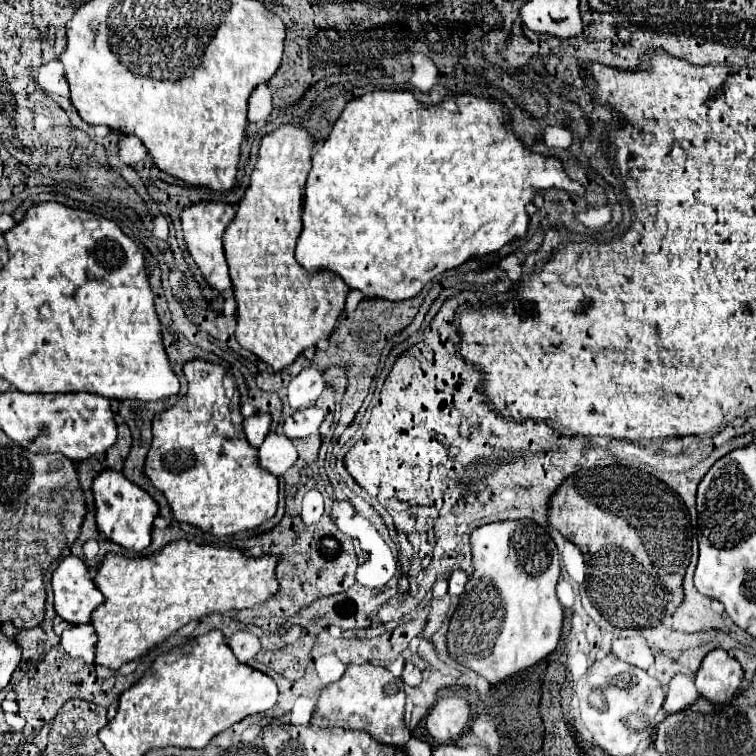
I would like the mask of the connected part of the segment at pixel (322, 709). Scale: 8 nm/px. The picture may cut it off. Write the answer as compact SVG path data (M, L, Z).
M347 665L345 675L321 691L311 723L317 727L361 729L371 733L373 739L383 745L403 747L411 739L409 729L403 725L403 711L405 691L401 677L393 677L389 669L379 665Z

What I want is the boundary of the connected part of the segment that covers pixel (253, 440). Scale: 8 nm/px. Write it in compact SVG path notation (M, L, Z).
M253 415L249 419L243 421L243 429L247 435L247 441L251 443L251 447L259 449L263 439L269 433L269 425L271 425L271 417L269 415Z

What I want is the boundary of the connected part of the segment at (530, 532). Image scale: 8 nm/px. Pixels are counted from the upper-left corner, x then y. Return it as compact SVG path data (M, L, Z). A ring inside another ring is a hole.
M531 519L497 521L475 529L471 533L471 553L473 573L465 585L461 603L449 621L447 645L451 657L461 665L477 671L489 683L499 683L539 663L559 643L563 625L563 607L555 595L559 579L559 553L547 529Z

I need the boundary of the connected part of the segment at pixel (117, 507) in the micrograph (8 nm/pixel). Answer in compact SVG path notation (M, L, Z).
M105 469L93 479L93 499L95 499L95 523L99 533L109 541L121 545L129 551L143 551L151 543L153 519L159 513L157 503L135 483L125 479L121 473Z

